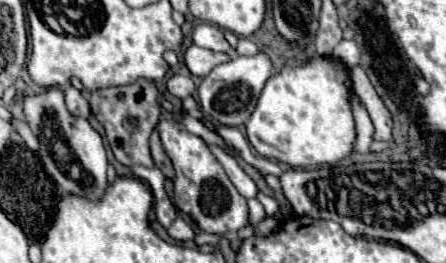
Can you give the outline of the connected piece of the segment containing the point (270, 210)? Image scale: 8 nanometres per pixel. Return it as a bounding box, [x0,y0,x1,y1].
[257,191,279,216]

